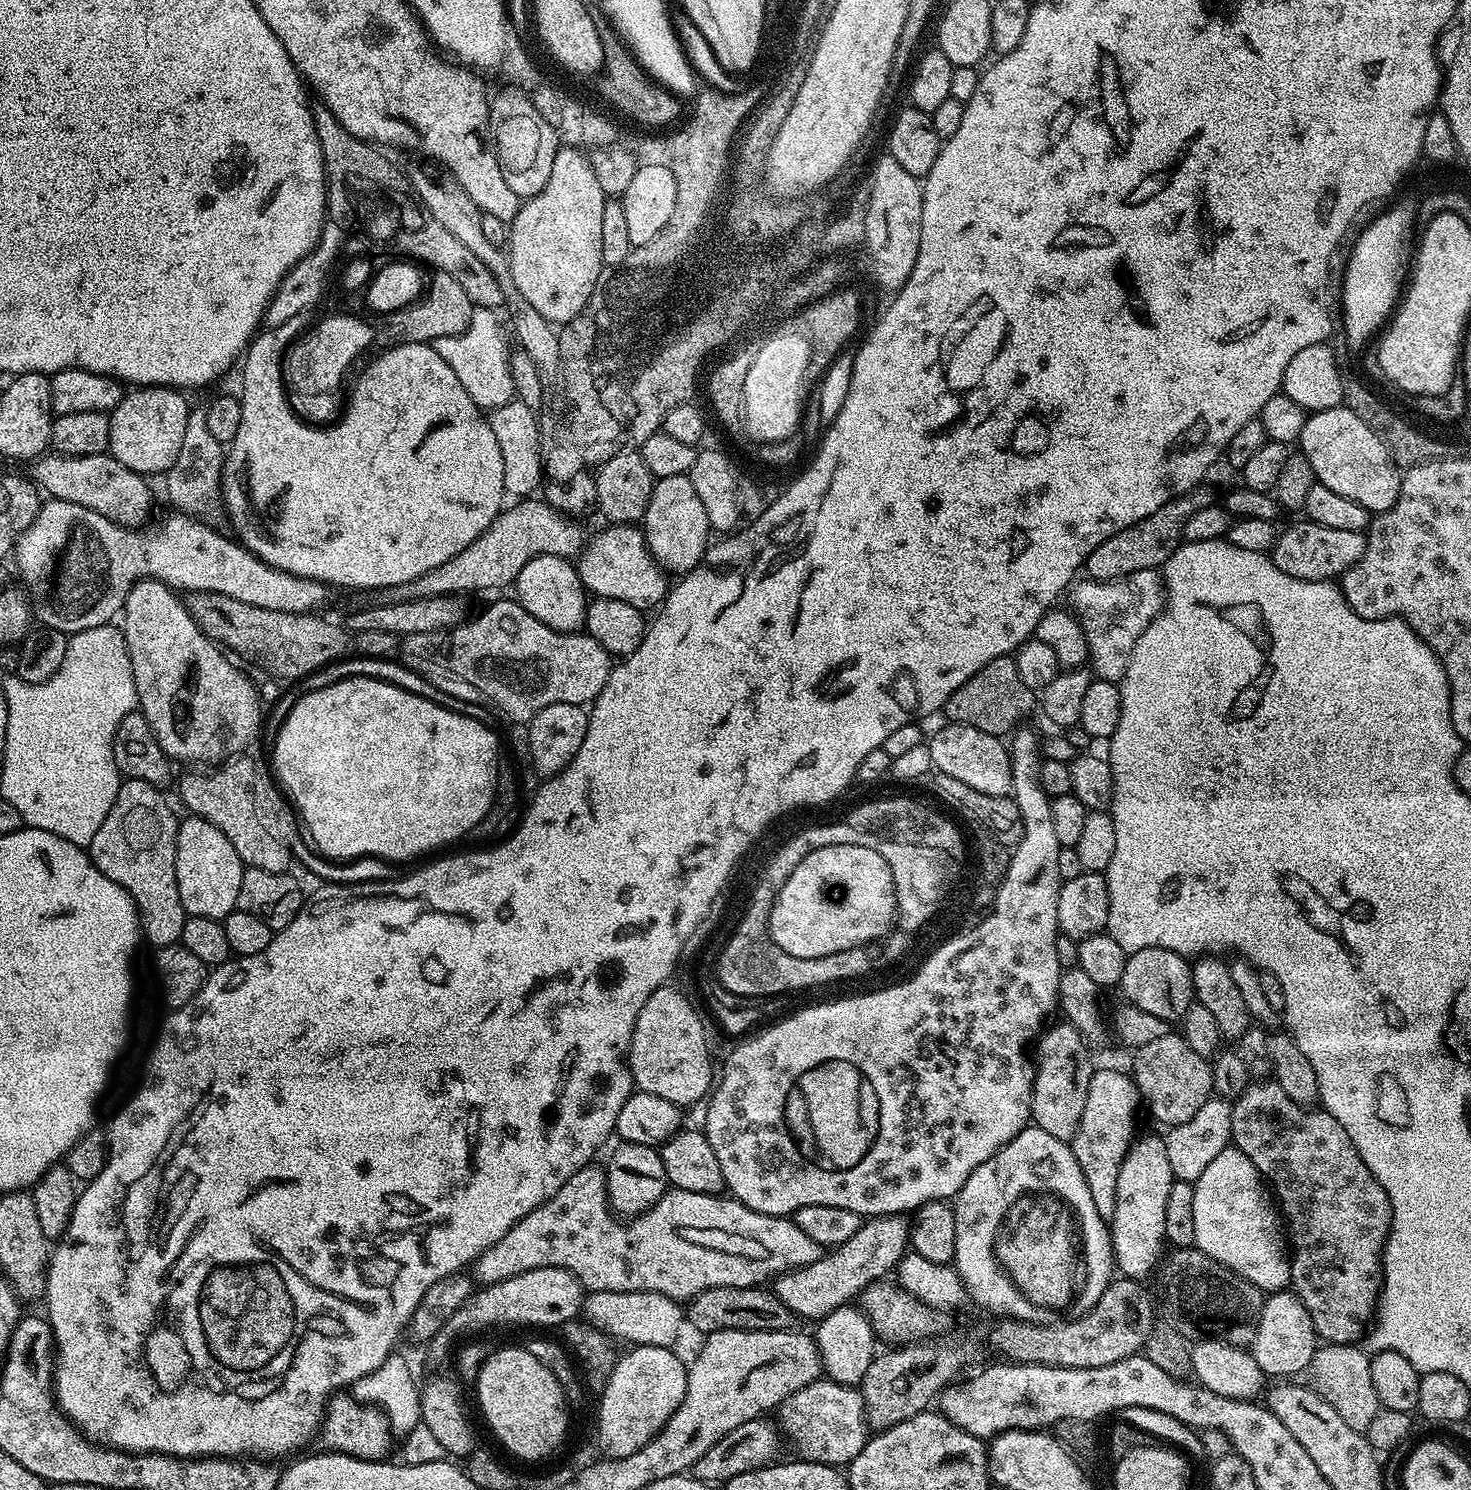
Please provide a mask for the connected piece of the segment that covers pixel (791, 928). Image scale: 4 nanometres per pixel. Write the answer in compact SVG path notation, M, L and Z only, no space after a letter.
M835 844L834 846L822 846L822 850L814 850L794 866L794 870L788 874L786 882L782 886L780 893L776 895L776 900L772 903L770 916L768 918L768 938L773 940L786 954L794 958L822 958L826 954L838 954L838 950L850 950L857 948L859 944L870 944L881 939L880 936L888 927L893 927L896 919L896 891L894 882L890 874L890 866L886 866L886 858L878 850L867 849L862 846L850 846L849 844Z

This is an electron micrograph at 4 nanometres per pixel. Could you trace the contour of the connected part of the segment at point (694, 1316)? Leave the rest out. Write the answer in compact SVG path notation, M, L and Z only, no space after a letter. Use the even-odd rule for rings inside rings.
M714 1286L702 1290L686 1304L686 1319L703 1332L721 1332L727 1328L747 1332L782 1332L793 1327L792 1311L778 1297L775 1291L764 1286L739 1288L738 1286Z

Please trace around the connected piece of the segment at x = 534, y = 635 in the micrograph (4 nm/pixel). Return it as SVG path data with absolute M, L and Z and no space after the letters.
M515 599L496 600L485 612L478 613L473 620L467 620L468 619L465 619L463 622L455 624L453 628L439 628L438 630L427 632L426 634L410 634L409 636L403 637L403 655L413 656L416 660L425 660L426 663L433 664L434 667L441 668L442 671L449 672L452 676L457 676L462 683L469 684L476 692L481 692L481 694L485 696L483 699L487 701L497 713L503 714L503 712L505 712L505 714L509 716L508 720L517 724L528 724L538 713L542 710L546 710L546 706L557 704L558 702L579 704L581 706L591 705L596 695L602 690L602 686L606 686L606 678L610 678L610 674L612 673L614 667L613 657L609 656L606 649L603 648L594 637L580 630L575 632L559 632L558 630L554 630L550 626L546 626L546 622L538 622L538 618L534 618L534 614L527 612L524 607L516 603Z

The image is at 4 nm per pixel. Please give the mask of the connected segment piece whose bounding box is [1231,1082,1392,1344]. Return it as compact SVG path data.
M1274 1082L1249 1083L1248 1089L1241 1096L1235 1097L1232 1106L1231 1143L1238 1150L1242 1150L1242 1154L1246 1154L1246 1158L1250 1158L1250 1162L1254 1162L1254 1166L1264 1177L1267 1187L1274 1193L1274 1200L1279 1211L1286 1217L1286 1236L1290 1241L1292 1262L1290 1288L1300 1299L1302 1306L1306 1306L1306 1310L1314 1322L1317 1337L1330 1344L1356 1344L1359 1341L1359 1336L1361 1335L1361 1339L1365 1335L1366 1329L1373 1323L1374 1313L1380 1298L1382 1253L1384 1243L1388 1240L1388 1227L1392 1224L1392 1207L1386 1190L1382 1190L1378 1178L1374 1178L1374 1174L1370 1174L1366 1162L1362 1162L1354 1142L1350 1142L1350 1134L1346 1134L1346 1130L1342 1130L1342 1126L1338 1126L1338 1122L1329 1112L1325 1112L1320 1106L1301 1106L1298 1102L1294 1102L1294 1098L1289 1098L1286 1095L1286 1090L1282 1090L1282 1086L1278 1086Z

